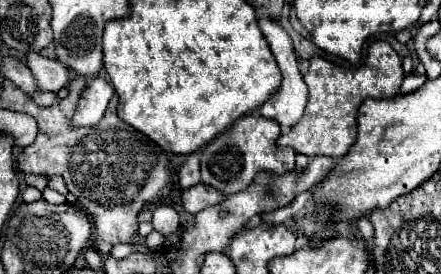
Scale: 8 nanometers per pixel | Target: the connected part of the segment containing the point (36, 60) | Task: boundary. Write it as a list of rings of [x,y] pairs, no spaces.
[[[29,53],[27,65],[33,71],[37,87],[41,91],[59,91],[69,83],[69,69],[57,59],[47,59],[39,53]]]

